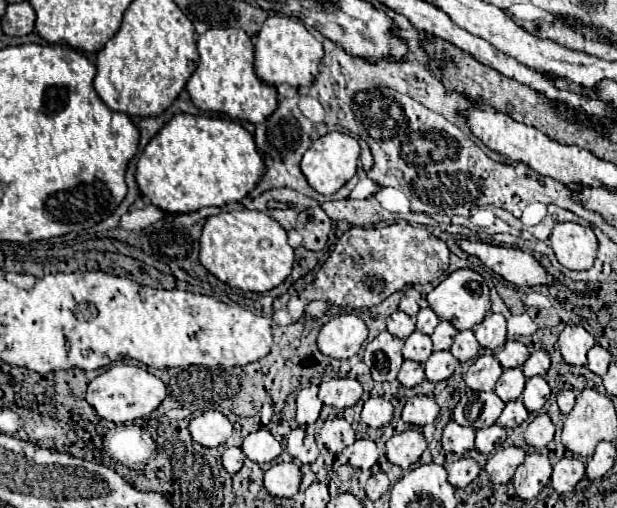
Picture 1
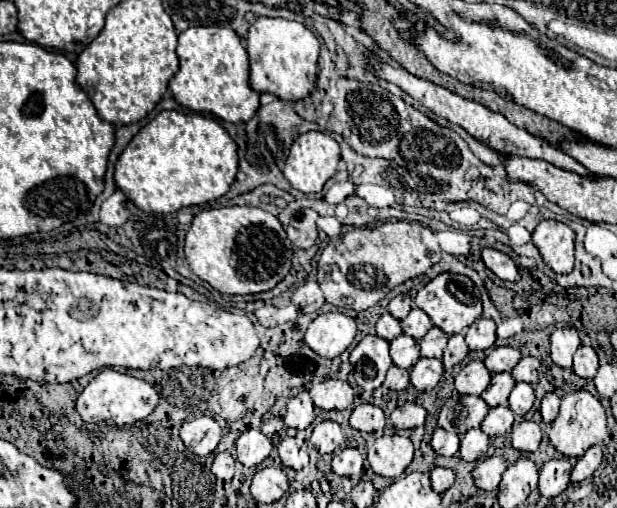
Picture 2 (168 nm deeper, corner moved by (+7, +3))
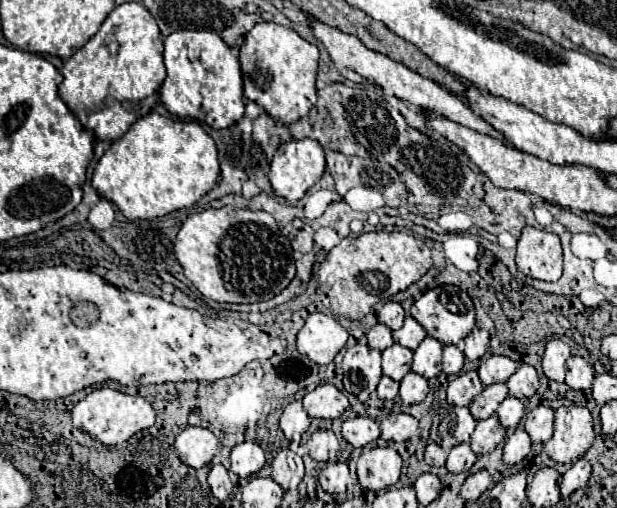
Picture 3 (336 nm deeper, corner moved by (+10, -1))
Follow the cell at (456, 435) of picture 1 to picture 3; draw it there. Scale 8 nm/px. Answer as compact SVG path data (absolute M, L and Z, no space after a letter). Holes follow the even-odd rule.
M429 442L429 444L427 444L427 450L425 450L425 462L427 462L429 466L441 468L441 466L445 466L445 460L447 460L447 452L445 452L439 444Z

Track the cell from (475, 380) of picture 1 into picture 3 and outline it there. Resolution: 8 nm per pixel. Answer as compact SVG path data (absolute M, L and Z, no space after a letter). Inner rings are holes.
M469 370L465 374L459 374L449 382L447 388L447 402L455 406L469 406L471 400L483 390L483 384L479 380L479 374L475 370Z

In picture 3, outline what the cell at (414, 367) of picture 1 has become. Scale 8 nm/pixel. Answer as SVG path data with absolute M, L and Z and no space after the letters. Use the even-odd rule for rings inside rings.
M383 376L381 382L379 382L379 386L377 386L377 394L379 394L379 398L385 398L385 400L397 398L397 394L399 394L399 382L395 382L389 376Z

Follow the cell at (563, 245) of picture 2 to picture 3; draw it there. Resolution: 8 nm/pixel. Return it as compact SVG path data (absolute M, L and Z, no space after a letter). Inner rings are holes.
M525 226L517 242L517 266L523 274L555 282L563 272L561 240L555 232Z

